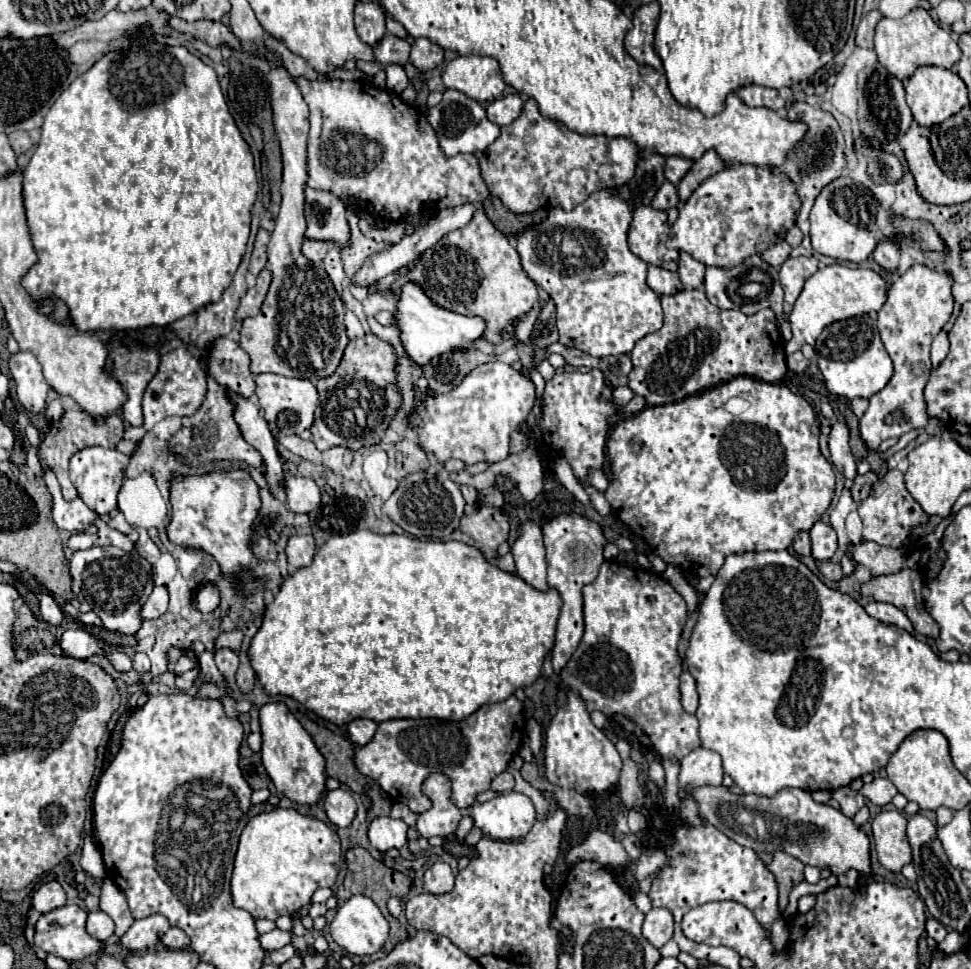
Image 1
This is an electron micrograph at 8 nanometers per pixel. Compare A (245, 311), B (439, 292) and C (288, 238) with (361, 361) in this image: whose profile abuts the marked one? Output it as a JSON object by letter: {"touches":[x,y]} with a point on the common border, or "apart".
{"A":"apart","B":"apart","C":{"touches":[338,364]}}

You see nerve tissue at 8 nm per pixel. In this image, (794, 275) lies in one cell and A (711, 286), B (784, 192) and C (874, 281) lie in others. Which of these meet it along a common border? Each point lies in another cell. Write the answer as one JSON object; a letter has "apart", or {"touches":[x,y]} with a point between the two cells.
{"A":{"touches":[783,292]},"B":"apart","C":{"touches":[802,289]}}

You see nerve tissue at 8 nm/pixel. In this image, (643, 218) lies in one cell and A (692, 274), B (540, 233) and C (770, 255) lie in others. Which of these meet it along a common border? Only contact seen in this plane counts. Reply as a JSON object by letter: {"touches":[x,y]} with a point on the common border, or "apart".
{"A":{"touches":[678,261]},"B":{"touches":[627,242]},"C":"apart"}

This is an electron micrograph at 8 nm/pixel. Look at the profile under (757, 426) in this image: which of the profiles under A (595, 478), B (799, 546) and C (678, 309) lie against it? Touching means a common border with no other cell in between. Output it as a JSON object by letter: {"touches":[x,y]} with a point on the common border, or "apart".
{"A":{"touches":[608,482]},"B":{"touches":[798,534]},"C":{"touches":[713,387]}}

